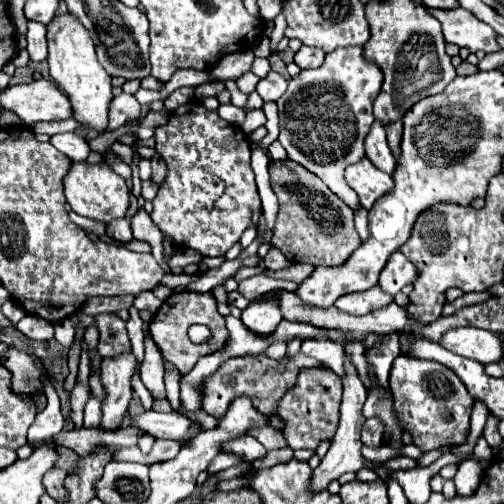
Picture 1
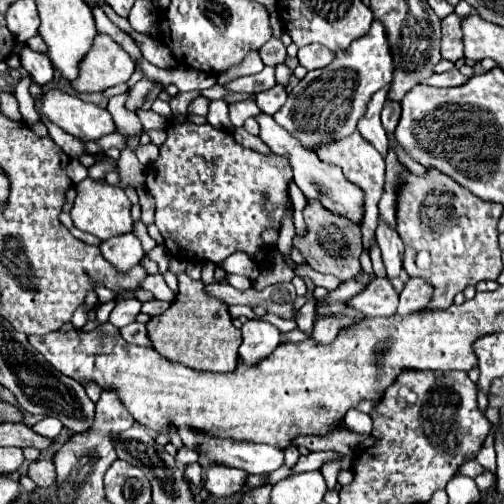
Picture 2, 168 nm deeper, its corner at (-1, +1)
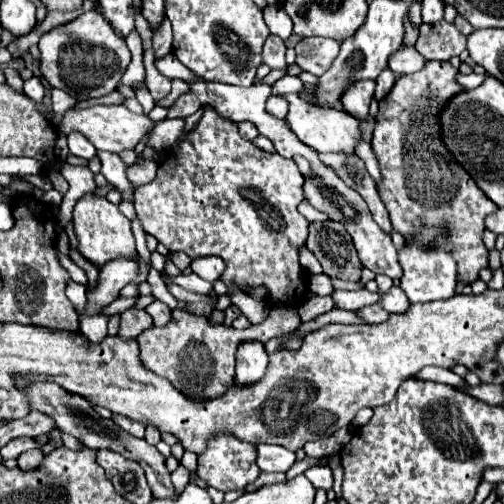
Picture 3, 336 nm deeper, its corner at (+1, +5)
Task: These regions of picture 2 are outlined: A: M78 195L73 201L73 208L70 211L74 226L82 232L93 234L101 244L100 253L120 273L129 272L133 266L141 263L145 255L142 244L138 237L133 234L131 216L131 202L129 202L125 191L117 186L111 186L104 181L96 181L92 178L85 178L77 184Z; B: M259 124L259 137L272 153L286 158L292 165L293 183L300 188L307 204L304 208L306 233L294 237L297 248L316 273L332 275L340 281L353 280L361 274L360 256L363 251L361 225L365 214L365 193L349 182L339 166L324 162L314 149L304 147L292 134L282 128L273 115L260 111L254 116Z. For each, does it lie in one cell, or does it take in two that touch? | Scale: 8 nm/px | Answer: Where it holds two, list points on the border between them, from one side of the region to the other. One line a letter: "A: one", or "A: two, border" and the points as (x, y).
A: two, border (131, 232), (109, 237), (101, 243)
B: two, border (307, 201), (316, 200), (331, 213), (347, 217), (360, 226)

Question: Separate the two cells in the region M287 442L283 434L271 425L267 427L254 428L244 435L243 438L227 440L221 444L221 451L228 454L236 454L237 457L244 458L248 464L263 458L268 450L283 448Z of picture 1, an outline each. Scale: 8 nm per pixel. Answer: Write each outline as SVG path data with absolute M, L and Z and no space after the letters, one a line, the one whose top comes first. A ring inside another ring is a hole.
M271 425L267 427L254 428L248 432L249 435L252 435L265 447L265 449L273 450L277 448L283 448L287 446L287 442L283 437L283 434Z
M244 435L243 438L227 440L221 444L221 451L228 454L236 454L237 457L244 458L248 464L263 458L268 453L255 437L252 435Z

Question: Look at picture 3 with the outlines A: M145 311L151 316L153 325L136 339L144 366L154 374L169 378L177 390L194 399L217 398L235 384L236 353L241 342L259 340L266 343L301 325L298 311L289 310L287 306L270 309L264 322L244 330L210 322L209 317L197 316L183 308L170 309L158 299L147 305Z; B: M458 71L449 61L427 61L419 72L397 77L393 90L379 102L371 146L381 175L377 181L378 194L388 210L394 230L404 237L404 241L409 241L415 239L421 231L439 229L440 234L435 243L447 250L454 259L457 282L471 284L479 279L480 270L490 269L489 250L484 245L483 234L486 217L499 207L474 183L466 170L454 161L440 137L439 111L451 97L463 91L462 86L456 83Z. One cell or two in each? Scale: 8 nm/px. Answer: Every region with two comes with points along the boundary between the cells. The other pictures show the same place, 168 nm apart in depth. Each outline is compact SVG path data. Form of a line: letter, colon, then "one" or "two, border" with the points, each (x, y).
A: two, border (171, 309), (169, 319), (163, 325), (152, 325)
B: one

